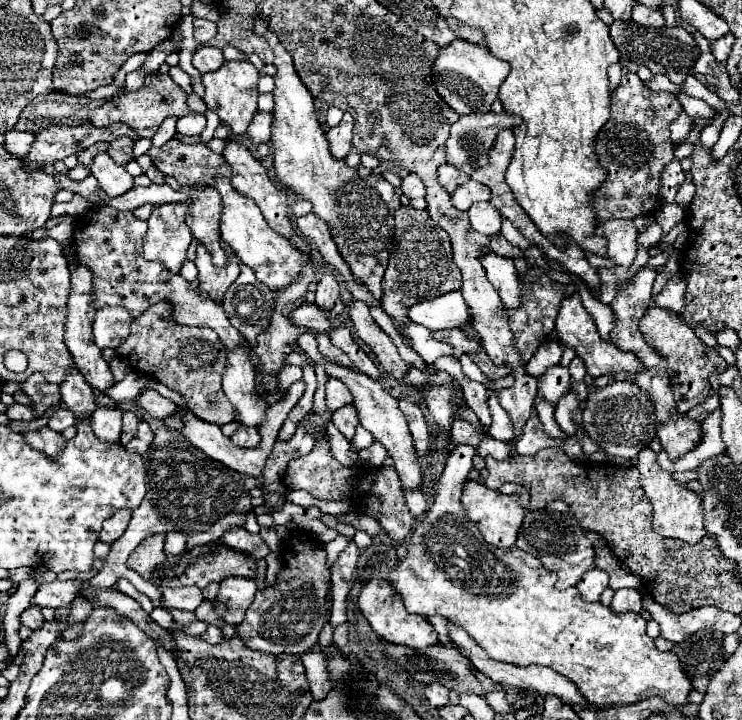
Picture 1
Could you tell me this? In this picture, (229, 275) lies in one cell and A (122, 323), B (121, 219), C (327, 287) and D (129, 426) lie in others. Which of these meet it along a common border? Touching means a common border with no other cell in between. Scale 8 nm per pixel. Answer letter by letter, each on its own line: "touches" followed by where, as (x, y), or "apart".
A: apart
B: touches (208, 295)
C: apart
D: apart

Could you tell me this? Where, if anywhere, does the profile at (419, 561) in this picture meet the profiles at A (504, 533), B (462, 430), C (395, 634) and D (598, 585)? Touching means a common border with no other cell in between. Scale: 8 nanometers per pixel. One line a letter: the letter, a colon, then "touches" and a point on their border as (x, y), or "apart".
A: touches (475, 523)
B: touches (465, 444)
C: touches (402, 600)
D: touches (582, 598)

